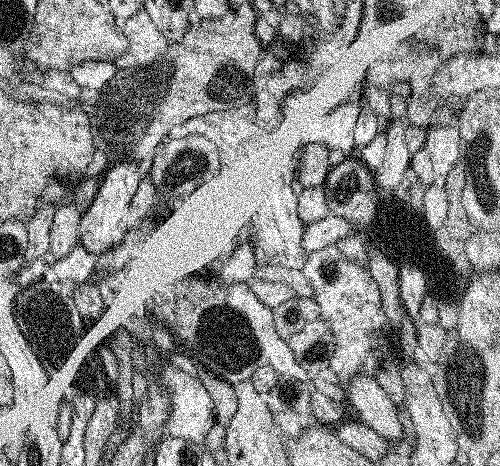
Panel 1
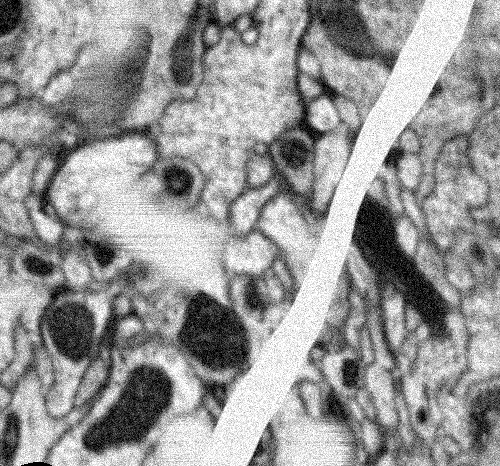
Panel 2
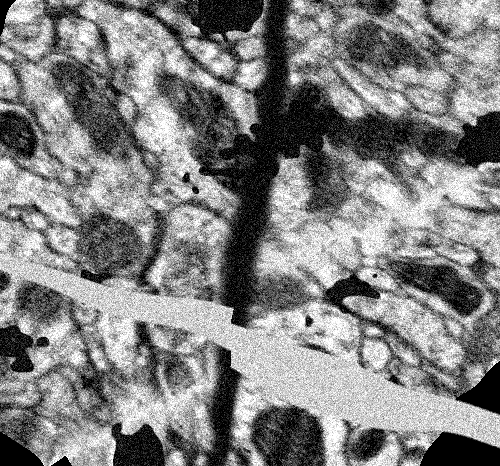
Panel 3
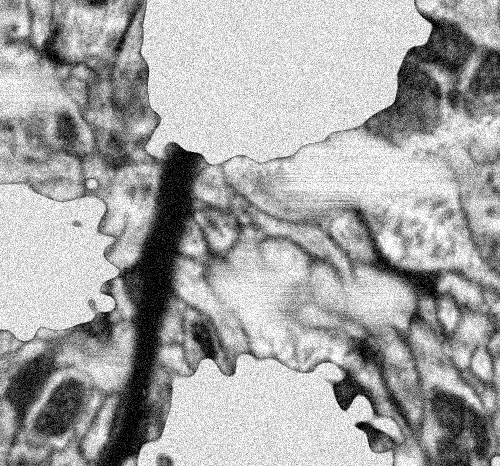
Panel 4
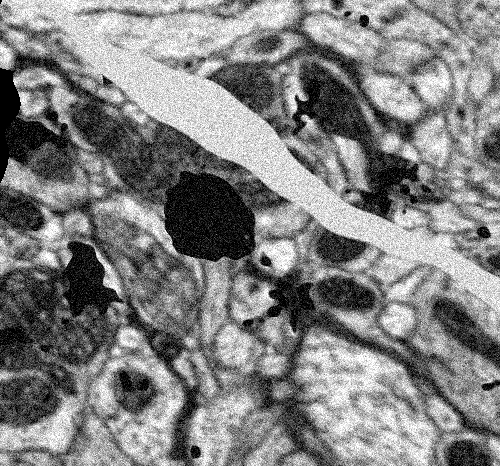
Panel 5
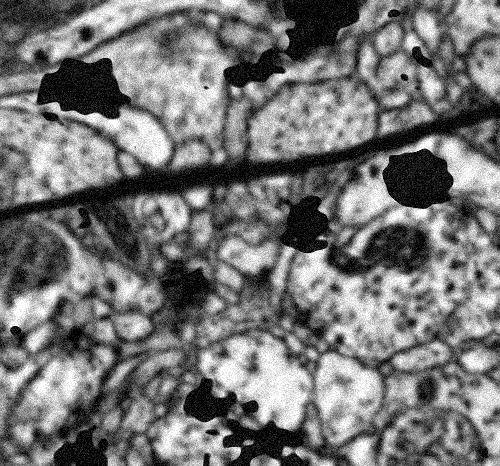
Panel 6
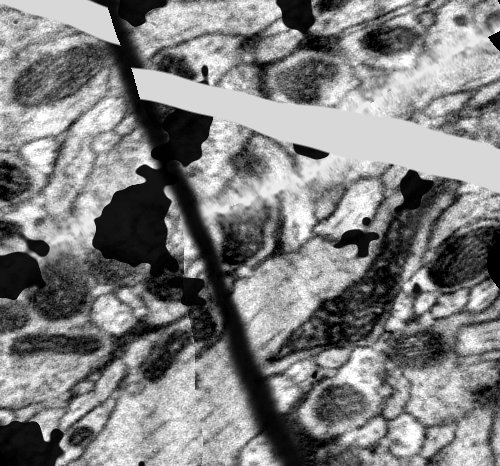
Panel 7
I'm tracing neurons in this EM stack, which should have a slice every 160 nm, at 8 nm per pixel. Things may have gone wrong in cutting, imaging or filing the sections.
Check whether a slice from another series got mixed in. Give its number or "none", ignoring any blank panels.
6

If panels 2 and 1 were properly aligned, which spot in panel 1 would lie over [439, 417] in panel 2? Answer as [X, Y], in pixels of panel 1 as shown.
[454, 422]

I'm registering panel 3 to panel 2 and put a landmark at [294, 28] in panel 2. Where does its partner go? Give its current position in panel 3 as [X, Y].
[173, 41]

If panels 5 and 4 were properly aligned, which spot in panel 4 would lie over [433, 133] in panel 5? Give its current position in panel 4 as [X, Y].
[88, 349]

